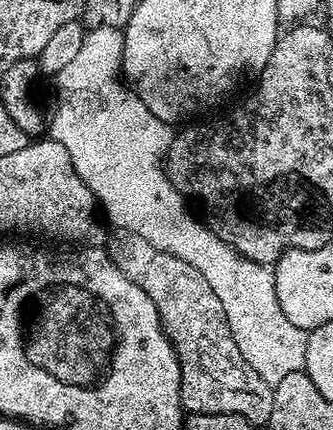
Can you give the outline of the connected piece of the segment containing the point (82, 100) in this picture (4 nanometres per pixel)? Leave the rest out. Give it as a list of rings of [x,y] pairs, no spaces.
[[[108,24],[90,29],[85,42],[81,42],[81,51],[65,65],[65,70],[59,72],[57,83],[59,105],[56,106],[55,117],[51,120],[50,139],[69,150],[73,170],[77,170],[81,182],[89,186],[102,215],[104,212],[115,223],[116,229],[137,234],[157,250],[173,254],[189,262],[189,266],[201,270],[201,278],[205,278],[205,282],[213,286],[213,294],[221,298],[221,306],[227,311],[229,330],[233,334],[233,342],[237,342],[237,350],[241,350],[245,362],[249,362],[249,366],[253,366],[253,370],[261,374],[265,383],[274,386],[281,382],[281,378],[294,372],[302,372],[305,366],[307,332],[293,326],[293,322],[285,318],[281,302],[277,302],[274,275],[264,265],[246,260],[241,253],[223,241],[214,227],[206,228],[193,213],[187,212],[188,201],[169,182],[165,157],[171,144],[173,128],[168,121],[157,118],[148,110],[139,93],[125,79],[122,31],[119,28],[110,28]]]

